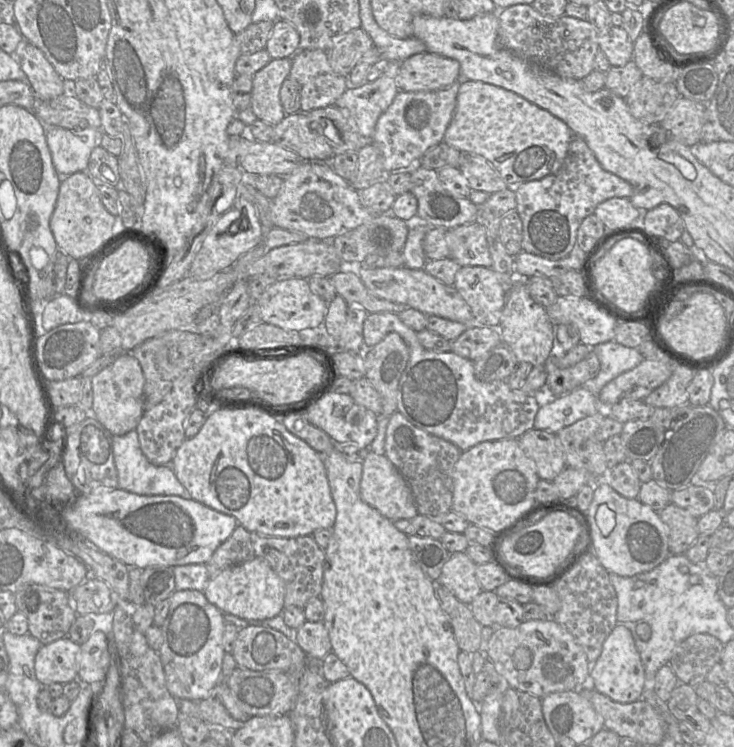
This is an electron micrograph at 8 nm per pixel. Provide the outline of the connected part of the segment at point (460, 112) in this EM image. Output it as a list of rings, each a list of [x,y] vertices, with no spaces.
[[[462,80],[443,141],[460,152],[485,158],[507,187],[556,173],[575,135],[560,119],[516,93],[482,81]]]

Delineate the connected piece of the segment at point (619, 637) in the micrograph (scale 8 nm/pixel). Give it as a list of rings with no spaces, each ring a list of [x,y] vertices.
[[[617,624],[603,643],[595,663],[589,662],[589,674],[594,680],[594,689],[615,702],[630,703],[642,698],[645,681],[644,667],[631,631]]]

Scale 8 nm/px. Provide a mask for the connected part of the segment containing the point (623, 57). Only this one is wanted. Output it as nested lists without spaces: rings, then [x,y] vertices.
[[[608,26],[599,31],[599,49],[607,57],[611,67],[626,65],[633,59],[633,45],[627,32],[620,26]]]

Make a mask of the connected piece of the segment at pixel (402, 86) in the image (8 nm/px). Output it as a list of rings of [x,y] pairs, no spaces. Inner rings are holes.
[[[423,51],[400,62],[396,84],[399,91],[437,91],[449,87],[459,78],[458,61]]]

